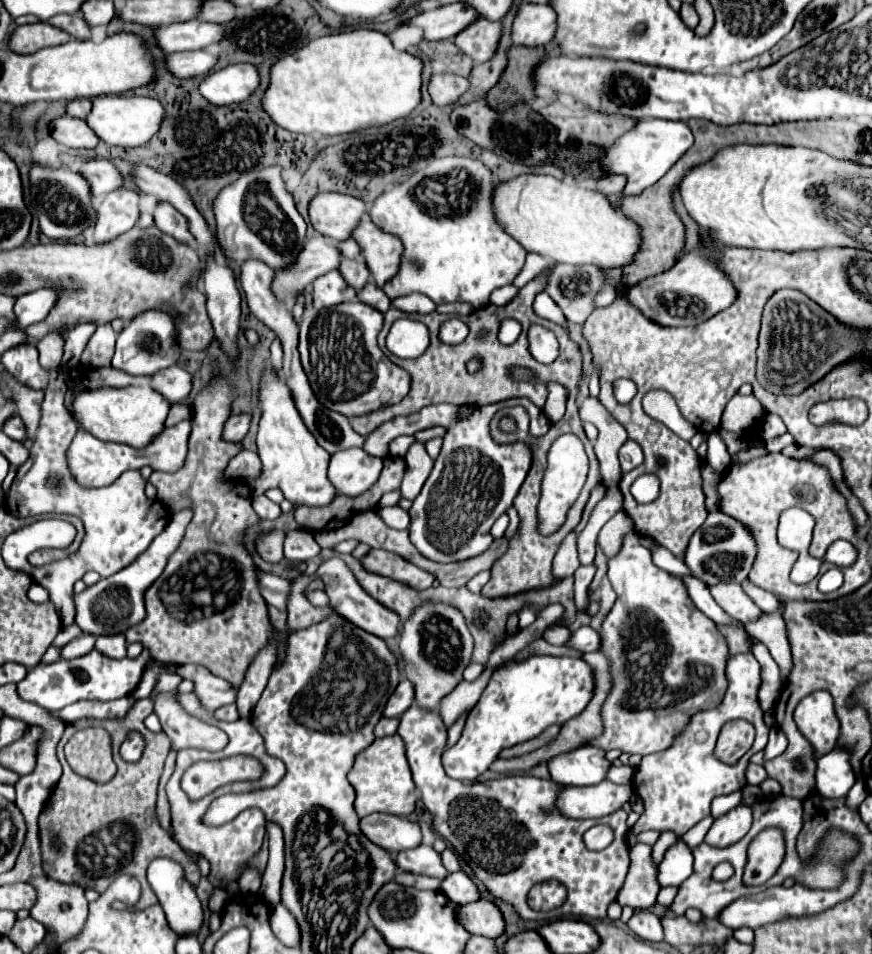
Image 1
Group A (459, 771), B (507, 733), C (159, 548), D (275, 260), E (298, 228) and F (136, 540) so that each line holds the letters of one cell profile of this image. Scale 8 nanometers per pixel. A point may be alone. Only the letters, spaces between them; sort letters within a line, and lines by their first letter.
A B
C
D E
F

